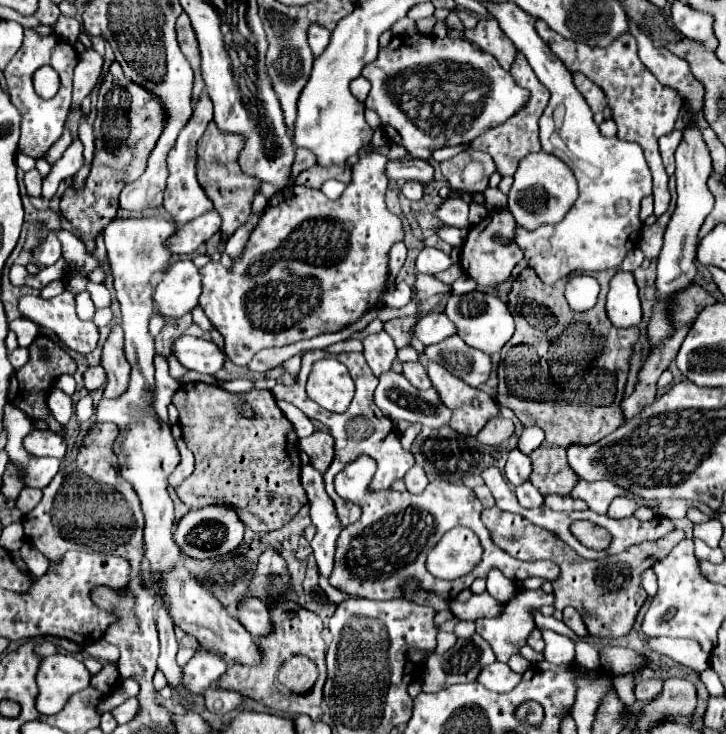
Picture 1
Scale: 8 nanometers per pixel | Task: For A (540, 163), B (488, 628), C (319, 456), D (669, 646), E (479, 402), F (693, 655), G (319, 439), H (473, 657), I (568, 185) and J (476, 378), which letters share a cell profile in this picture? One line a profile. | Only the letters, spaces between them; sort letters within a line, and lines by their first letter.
A I
B
C G
D F
E
H
J

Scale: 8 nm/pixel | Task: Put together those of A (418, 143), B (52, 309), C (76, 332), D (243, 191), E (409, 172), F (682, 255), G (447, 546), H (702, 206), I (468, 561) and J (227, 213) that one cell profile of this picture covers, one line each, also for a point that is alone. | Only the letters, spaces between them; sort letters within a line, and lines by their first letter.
A
B C
D J
E
F H
G I

